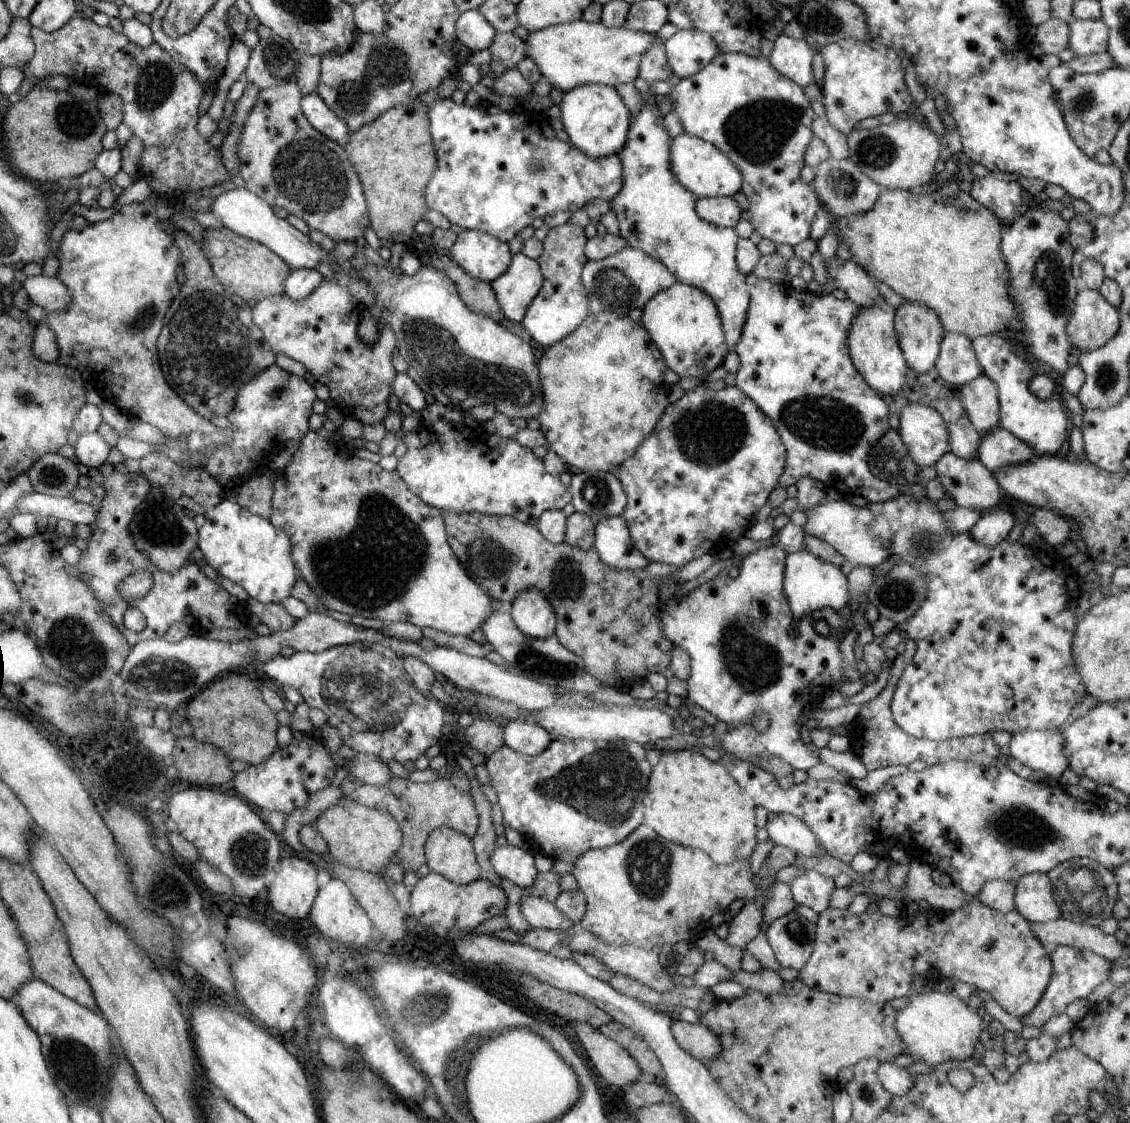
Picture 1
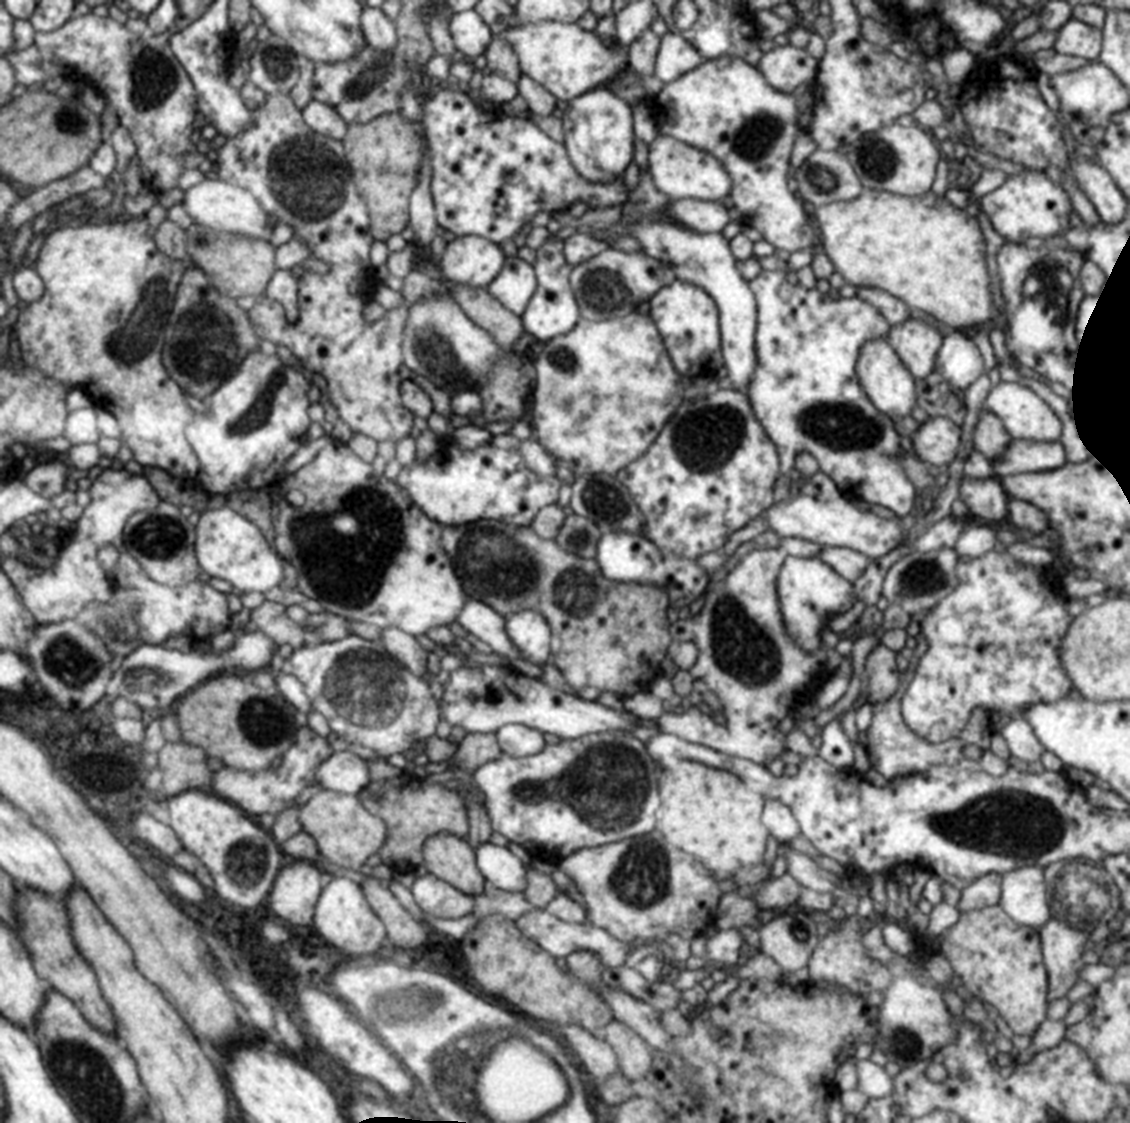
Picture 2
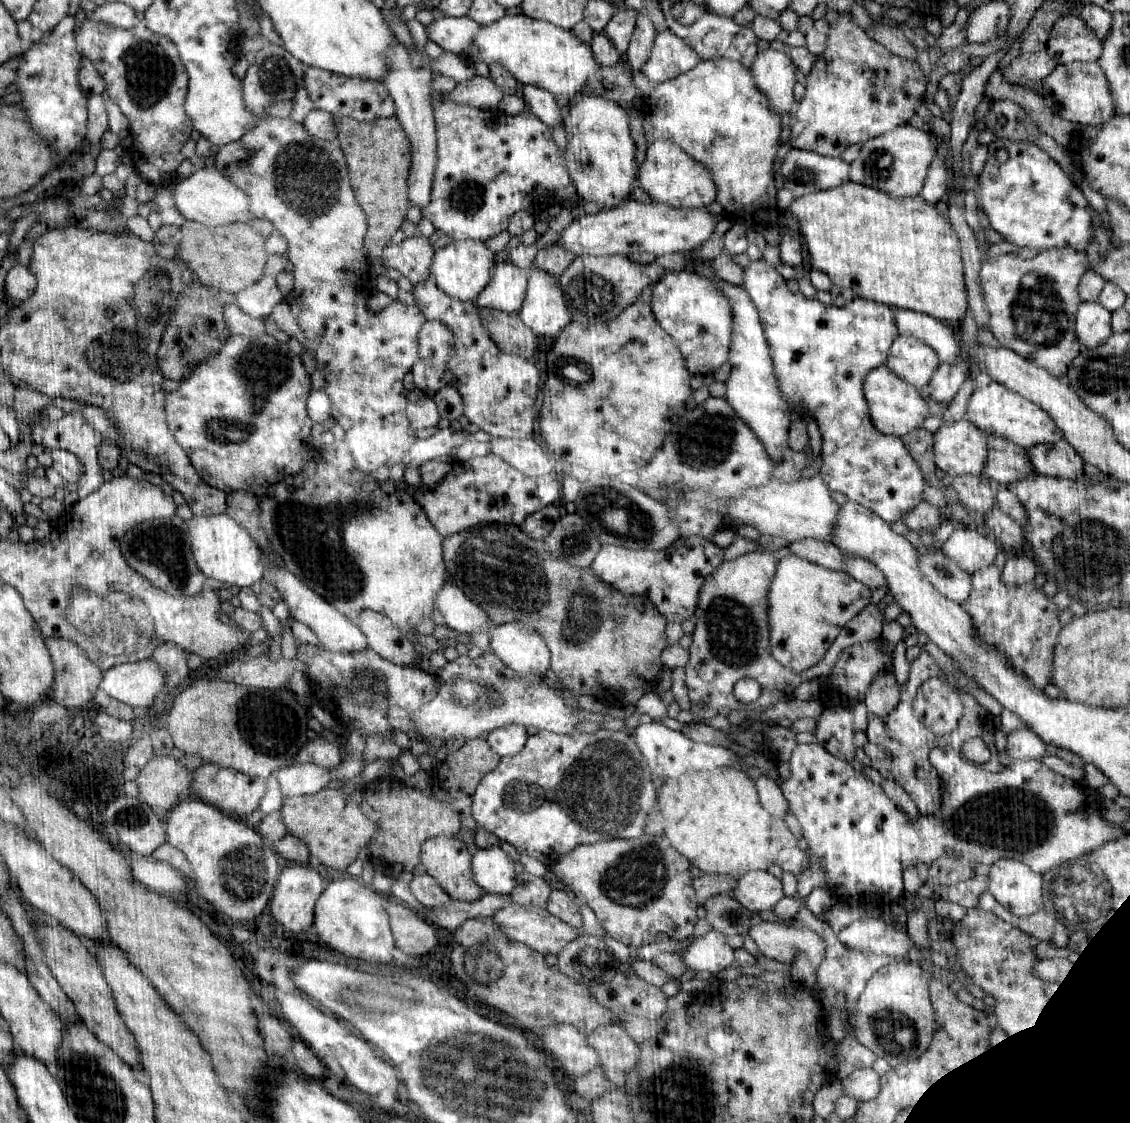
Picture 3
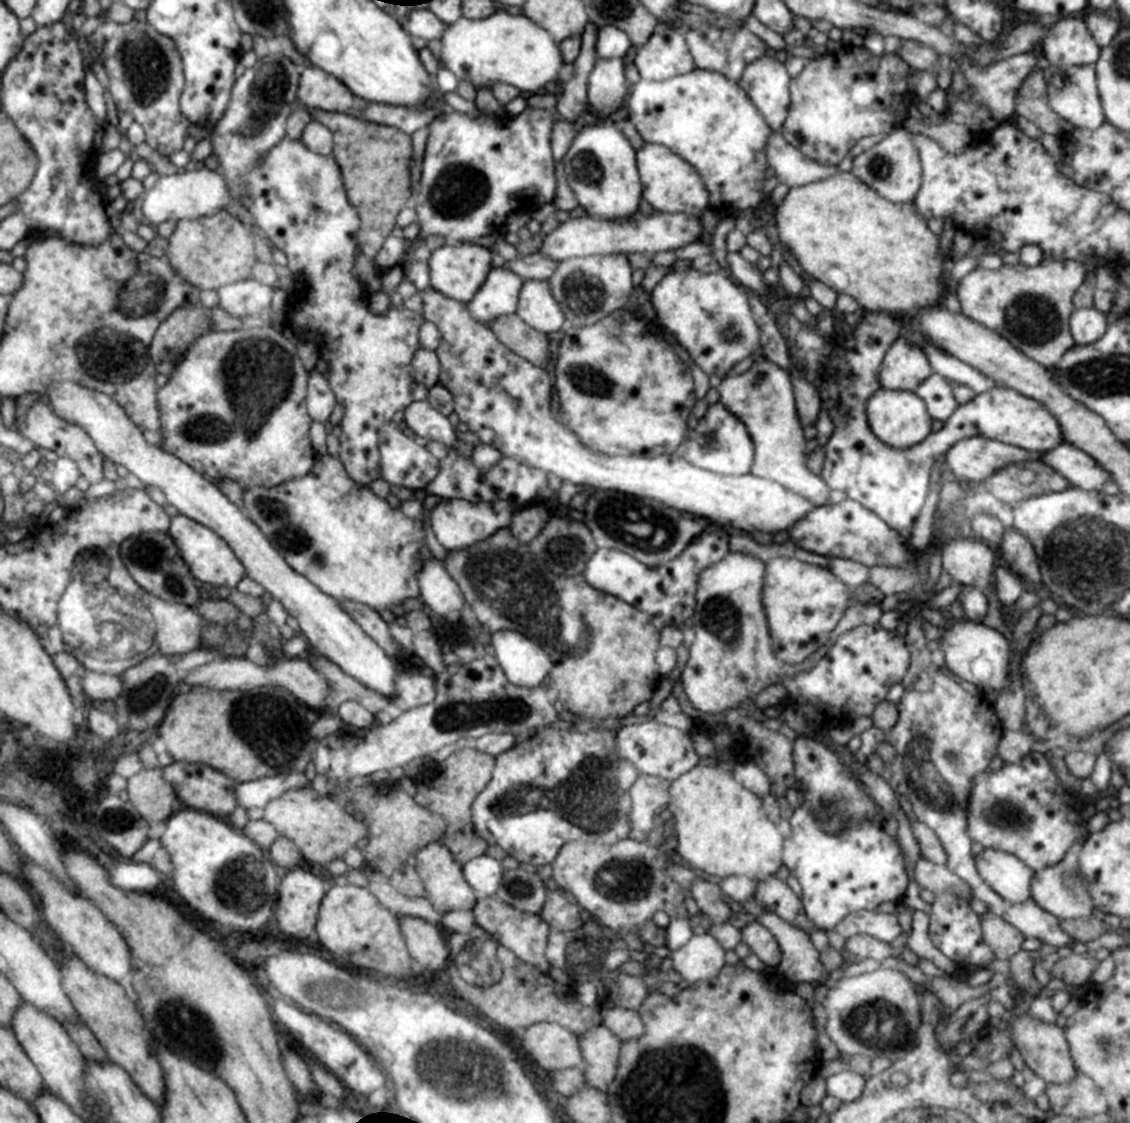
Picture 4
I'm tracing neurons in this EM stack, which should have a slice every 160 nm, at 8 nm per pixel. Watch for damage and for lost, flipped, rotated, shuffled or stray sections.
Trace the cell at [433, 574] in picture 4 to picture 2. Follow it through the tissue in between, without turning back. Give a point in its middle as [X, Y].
[485, 623]

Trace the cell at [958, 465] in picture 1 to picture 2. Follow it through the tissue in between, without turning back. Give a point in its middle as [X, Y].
[986, 498]

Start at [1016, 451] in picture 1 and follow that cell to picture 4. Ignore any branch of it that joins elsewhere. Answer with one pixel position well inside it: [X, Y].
[1078, 468]

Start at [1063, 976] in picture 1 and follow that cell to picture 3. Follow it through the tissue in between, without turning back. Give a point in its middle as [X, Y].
[1042, 925]

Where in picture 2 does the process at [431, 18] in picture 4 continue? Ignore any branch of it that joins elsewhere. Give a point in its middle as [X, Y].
[470, 34]

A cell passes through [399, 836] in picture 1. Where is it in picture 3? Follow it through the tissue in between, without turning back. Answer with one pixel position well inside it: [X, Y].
[334, 828]

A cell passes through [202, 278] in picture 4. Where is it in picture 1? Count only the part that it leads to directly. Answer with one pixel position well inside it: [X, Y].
[247, 268]

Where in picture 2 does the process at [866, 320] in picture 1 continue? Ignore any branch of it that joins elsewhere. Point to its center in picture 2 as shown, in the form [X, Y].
[891, 389]

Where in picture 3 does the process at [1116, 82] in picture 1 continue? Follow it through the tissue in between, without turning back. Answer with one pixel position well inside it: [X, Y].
[1078, 92]

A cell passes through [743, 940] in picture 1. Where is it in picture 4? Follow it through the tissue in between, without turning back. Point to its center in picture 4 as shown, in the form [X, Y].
[703, 958]

